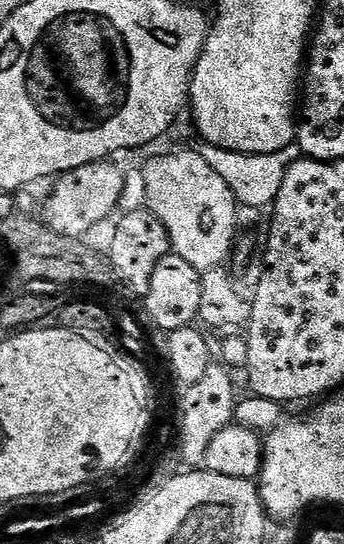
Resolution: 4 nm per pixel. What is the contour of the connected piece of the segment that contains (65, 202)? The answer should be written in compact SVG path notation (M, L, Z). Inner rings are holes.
M91 162L77 170L70 170L55 183L52 195L44 206L43 223L56 234L83 239L99 222L104 222L117 209L124 186L122 170L112 164Z

